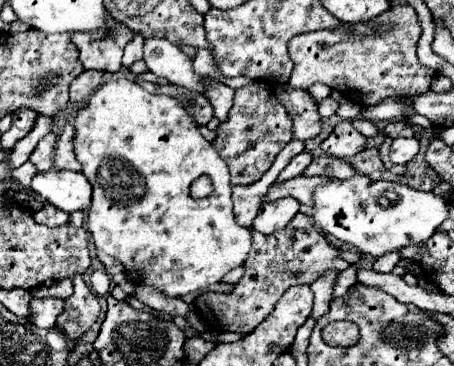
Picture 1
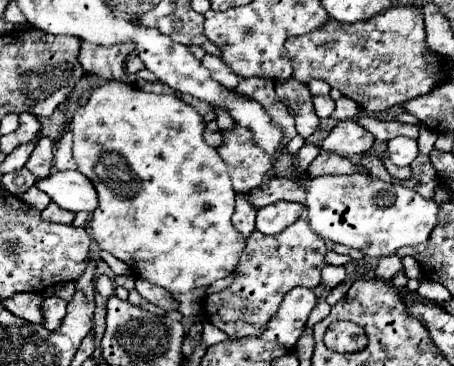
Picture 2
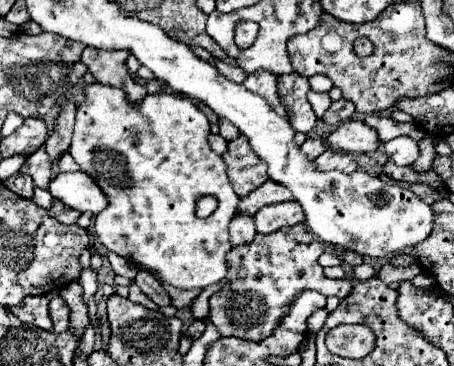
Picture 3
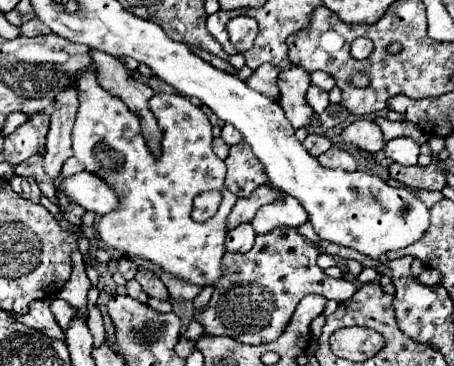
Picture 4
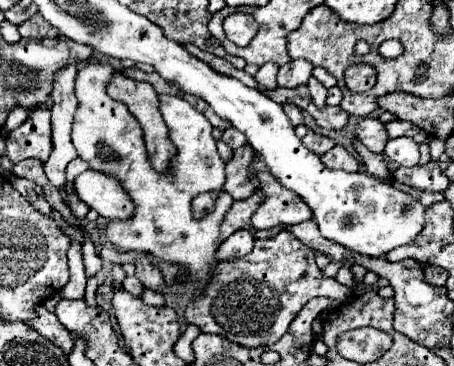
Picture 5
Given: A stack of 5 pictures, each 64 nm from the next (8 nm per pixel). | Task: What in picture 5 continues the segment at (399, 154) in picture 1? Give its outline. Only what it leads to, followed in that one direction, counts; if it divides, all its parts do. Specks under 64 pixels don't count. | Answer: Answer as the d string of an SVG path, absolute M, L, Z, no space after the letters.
M394 138L394 140L388 140L386 148L384 148L384 154L396 162L398 166L416 166L418 160L420 160L420 154L418 154L418 144L410 138Z

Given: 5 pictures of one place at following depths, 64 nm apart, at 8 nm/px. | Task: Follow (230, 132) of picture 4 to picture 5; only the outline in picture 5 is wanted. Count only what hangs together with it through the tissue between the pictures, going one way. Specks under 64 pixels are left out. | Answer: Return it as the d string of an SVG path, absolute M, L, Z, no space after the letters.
M226 128L224 130L224 136L222 136L222 140L234 150L234 148L240 148L240 146L244 146L246 144L246 136L244 134L240 134L236 128Z

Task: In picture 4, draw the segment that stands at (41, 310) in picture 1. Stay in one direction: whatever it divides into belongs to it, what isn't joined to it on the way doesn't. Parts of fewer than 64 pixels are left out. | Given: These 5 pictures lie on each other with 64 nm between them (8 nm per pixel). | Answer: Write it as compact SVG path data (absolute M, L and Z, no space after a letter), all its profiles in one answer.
M54 298L52 304L50 304L50 308L52 308L52 314L54 314L56 322L60 324L60 328L66 330L66 328L70 326L70 320L72 320L72 316L76 314L76 310L74 310L68 302L64 302L64 300L60 300L60 298Z

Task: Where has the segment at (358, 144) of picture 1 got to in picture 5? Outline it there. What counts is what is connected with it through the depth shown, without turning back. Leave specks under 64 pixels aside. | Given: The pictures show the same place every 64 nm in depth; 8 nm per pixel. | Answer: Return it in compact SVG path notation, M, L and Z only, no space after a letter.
M362 118L354 130L354 136L372 152L382 152L388 142L384 124L374 118Z

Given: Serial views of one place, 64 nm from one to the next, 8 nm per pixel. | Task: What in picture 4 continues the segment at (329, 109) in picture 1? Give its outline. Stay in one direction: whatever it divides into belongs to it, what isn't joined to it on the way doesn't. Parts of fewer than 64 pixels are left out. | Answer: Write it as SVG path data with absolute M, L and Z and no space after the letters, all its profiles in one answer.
M310 86L308 88L308 94L306 94L306 98L308 98L308 104L312 106L312 110L316 112L316 114L322 114L326 108L328 108L328 92L324 92L324 90L320 90L320 88L316 88L316 86Z

